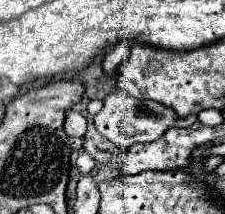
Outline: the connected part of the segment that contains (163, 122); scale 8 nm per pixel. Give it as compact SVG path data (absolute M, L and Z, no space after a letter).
M122 92L106 96L102 112L94 116L94 124L96 124L98 132L104 138L108 138L114 146L120 146L120 148L128 148L128 146L138 144L138 142L154 142L168 128L174 128L174 126L188 128L196 120L198 120L196 116L180 118L180 116L176 116L176 112L172 112L172 108L166 108L166 106L152 102L152 100L136 100L136 98L130 98L128 94L122 94Z

